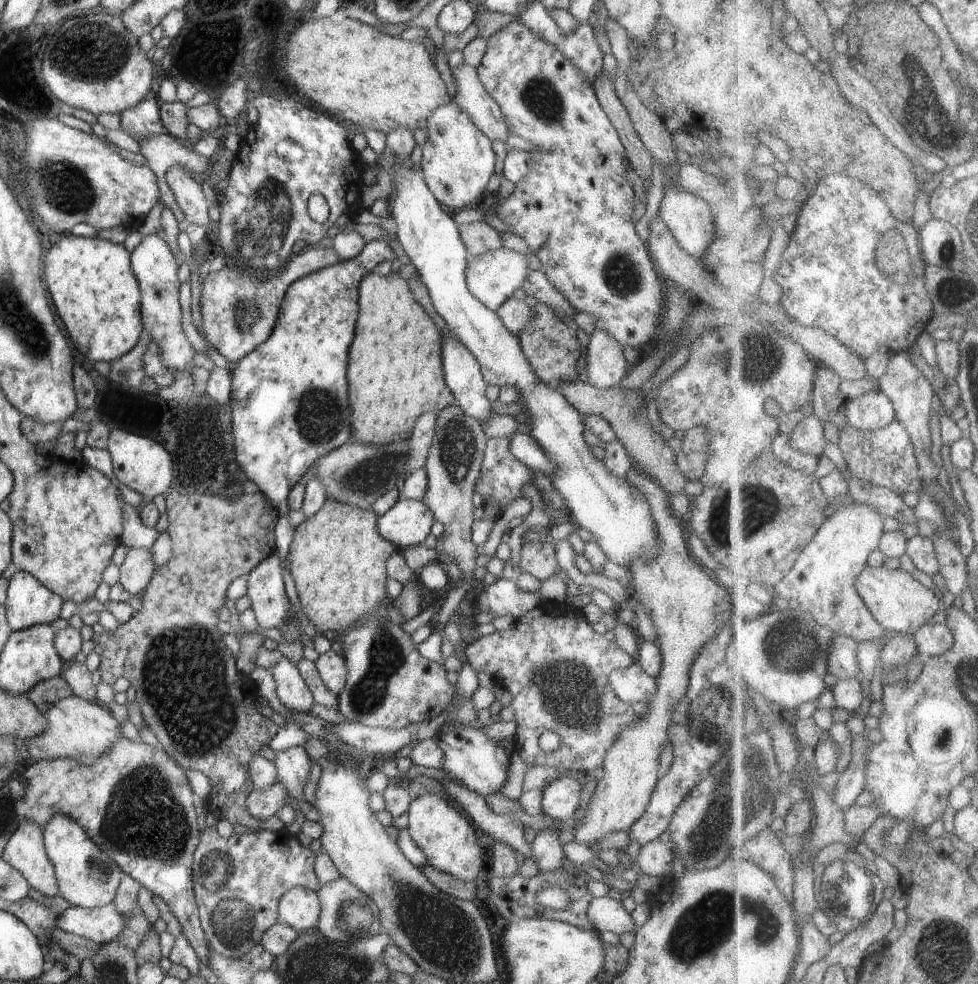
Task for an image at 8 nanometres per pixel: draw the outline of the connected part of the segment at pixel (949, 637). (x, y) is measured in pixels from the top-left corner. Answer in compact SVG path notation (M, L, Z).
M945 622L928 624L916 632L921 656L943 655L956 646L956 634Z

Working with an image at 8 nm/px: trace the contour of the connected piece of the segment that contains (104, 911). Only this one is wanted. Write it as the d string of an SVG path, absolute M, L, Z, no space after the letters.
M112 901L102 908L67 908L60 914L54 927L101 944L116 939L116 936L126 928L124 920L126 918L120 914Z

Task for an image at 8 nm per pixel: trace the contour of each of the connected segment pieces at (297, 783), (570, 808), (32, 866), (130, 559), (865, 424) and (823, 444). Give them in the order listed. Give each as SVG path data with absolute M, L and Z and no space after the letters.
M292 746L284 752L277 752L274 764L277 778L284 792L290 794L295 802L306 802L304 787L308 781L312 759L302 746Z
M572 776L554 780L542 792L540 813L558 821L568 822L580 806L580 790L580 782Z
M22 822L11 834L2 853L4 862L16 868L32 888L46 897L59 894L54 865L44 848L43 828L36 822Z
M130 549L119 567L119 583L132 595L143 592L150 584L156 567L150 549Z
M882 390L851 399L847 413L849 425L862 430L878 430L897 419L894 401Z
M815 412L804 418L791 434L792 448L806 454L824 456L829 443L824 423Z

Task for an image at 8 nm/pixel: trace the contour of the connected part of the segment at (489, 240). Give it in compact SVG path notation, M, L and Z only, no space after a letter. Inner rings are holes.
M482 221L460 224L458 232L468 256L480 256L490 250L503 248L499 232Z

